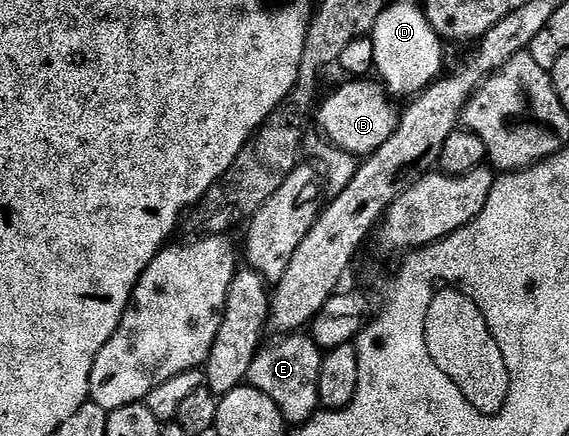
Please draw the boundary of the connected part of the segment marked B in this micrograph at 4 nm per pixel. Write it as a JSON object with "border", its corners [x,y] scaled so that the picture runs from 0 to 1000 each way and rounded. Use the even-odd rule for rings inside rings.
{"border":[[[617,179],[610,188],[559,232],[561,294],[568,300],[566,319],[580,337],[596,339],[626,362],[643,362],[691,317],[705,257],[685,239],[689,232],[677,218],[671,190],[652,179]]]}

